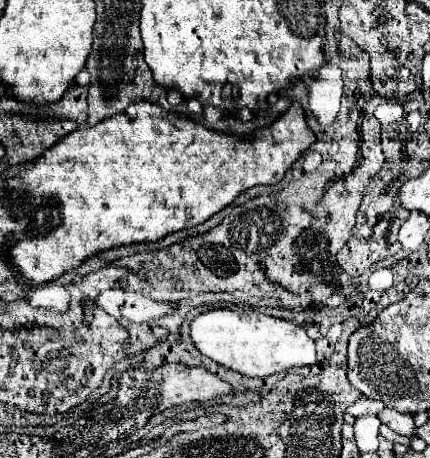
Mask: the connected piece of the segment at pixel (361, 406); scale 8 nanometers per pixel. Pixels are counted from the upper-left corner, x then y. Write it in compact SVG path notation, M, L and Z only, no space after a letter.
M360 398L354 406L348 408L348 414L352 414L354 418L362 418L366 414L378 414L382 408L386 408L384 402L374 402L368 398Z

